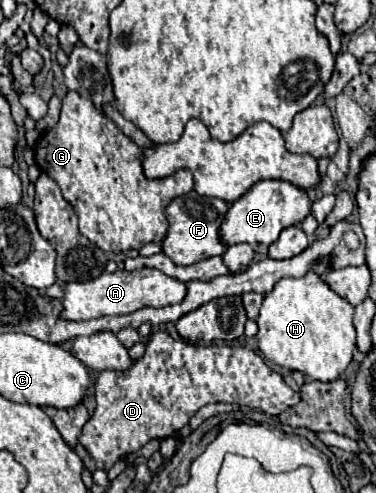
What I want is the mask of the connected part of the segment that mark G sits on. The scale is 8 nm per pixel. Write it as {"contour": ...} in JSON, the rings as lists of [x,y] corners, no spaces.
{"contour":[[[75,91],[65,95],[59,123],[35,145],[39,169],[61,187],[63,197],[79,217],[79,231],[105,253],[141,249],[151,241],[161,243],[169,229],[165,217],[167,203],[193,189],[189,169],[181,169],[165,179],[147,179],[135,151],[139,147],[111,119],[99,115],[91,99]]]}

